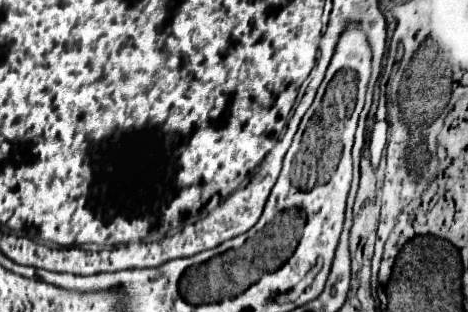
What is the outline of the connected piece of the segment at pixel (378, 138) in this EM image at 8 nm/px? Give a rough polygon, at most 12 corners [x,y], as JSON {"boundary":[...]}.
{"boundary":[[377,121],[369,139],[371,169],[377,171],[387,141],[387,121]]}

